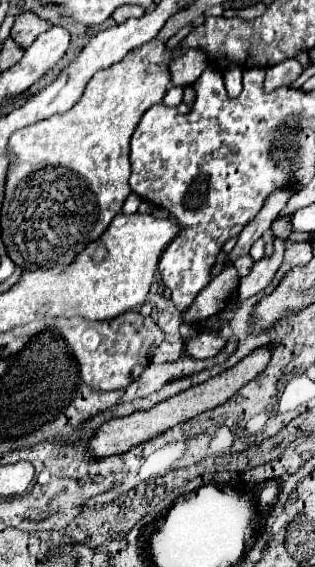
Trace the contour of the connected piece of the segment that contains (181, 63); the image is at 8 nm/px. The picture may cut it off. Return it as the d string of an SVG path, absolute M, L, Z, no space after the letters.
M187 51L183 57L177 57L171 65L171 85L173 87L187 87L193 85L193 81L207 69L207 57L201 51Z

